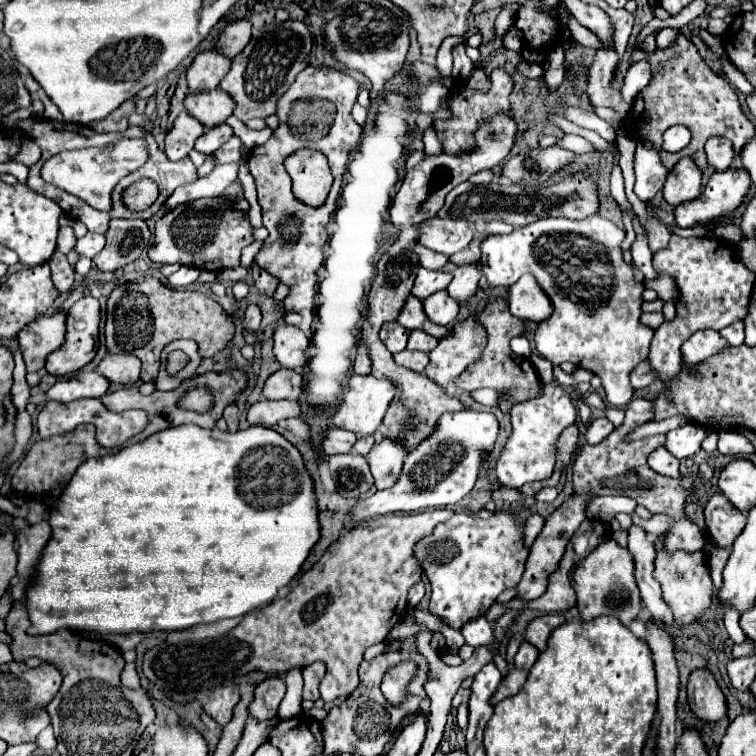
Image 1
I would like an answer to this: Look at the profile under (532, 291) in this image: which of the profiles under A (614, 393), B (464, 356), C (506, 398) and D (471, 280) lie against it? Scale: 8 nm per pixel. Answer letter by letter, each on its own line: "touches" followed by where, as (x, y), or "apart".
A: touches (541, 289)
B: apart
C: touches (512, 313)
D: apart

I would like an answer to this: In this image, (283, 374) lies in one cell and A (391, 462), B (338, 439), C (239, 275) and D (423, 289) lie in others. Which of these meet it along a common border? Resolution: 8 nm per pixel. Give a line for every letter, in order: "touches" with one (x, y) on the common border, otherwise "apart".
A: apart
B: apart
C: apart
D: apart

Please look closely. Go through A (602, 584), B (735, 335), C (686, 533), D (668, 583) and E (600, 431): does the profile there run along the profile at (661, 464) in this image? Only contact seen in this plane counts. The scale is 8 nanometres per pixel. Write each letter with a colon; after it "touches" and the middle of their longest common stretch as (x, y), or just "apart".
A: apart
B: apart
C: touches (656, 471)
D: apart
E: apart

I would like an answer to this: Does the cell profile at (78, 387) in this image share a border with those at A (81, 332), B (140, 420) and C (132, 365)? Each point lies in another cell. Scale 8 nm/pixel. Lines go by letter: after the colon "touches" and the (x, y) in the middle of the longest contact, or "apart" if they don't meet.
A: touches (71, 374)
B: touches (73, 400)
C: touches (103, 375)

